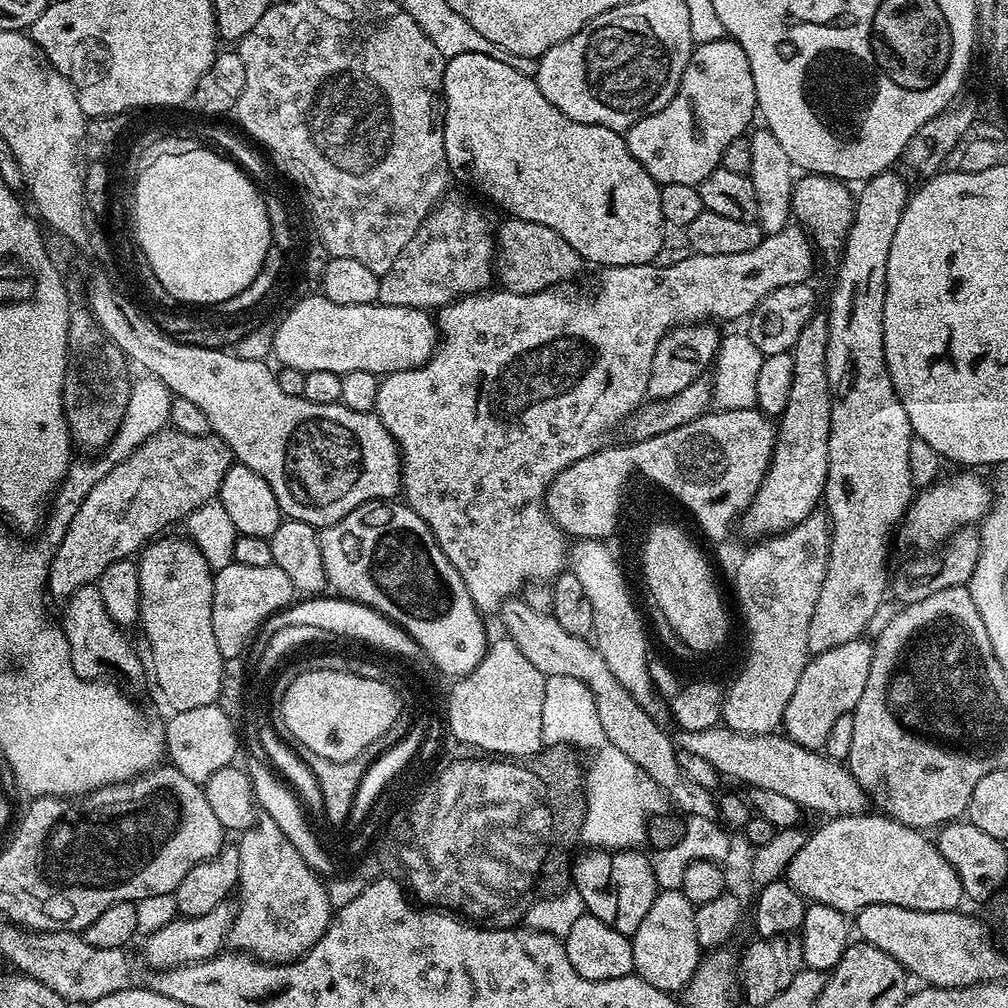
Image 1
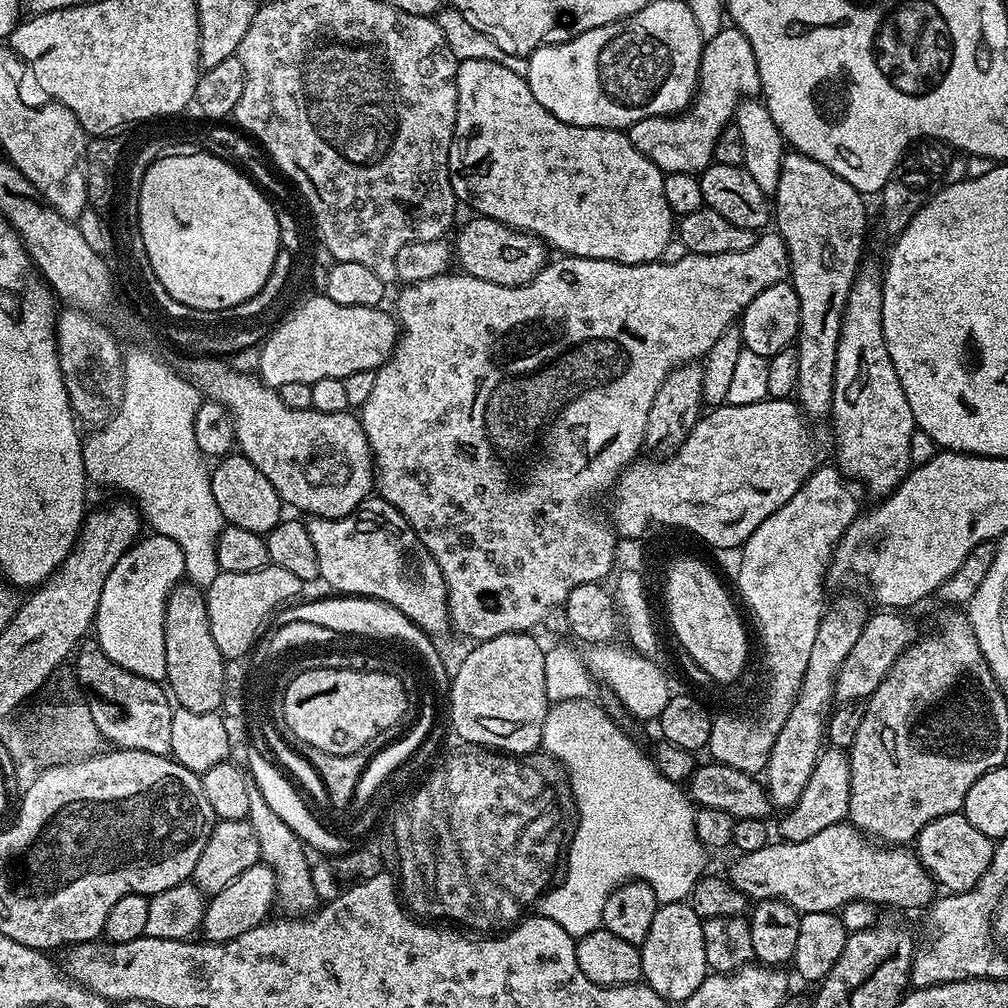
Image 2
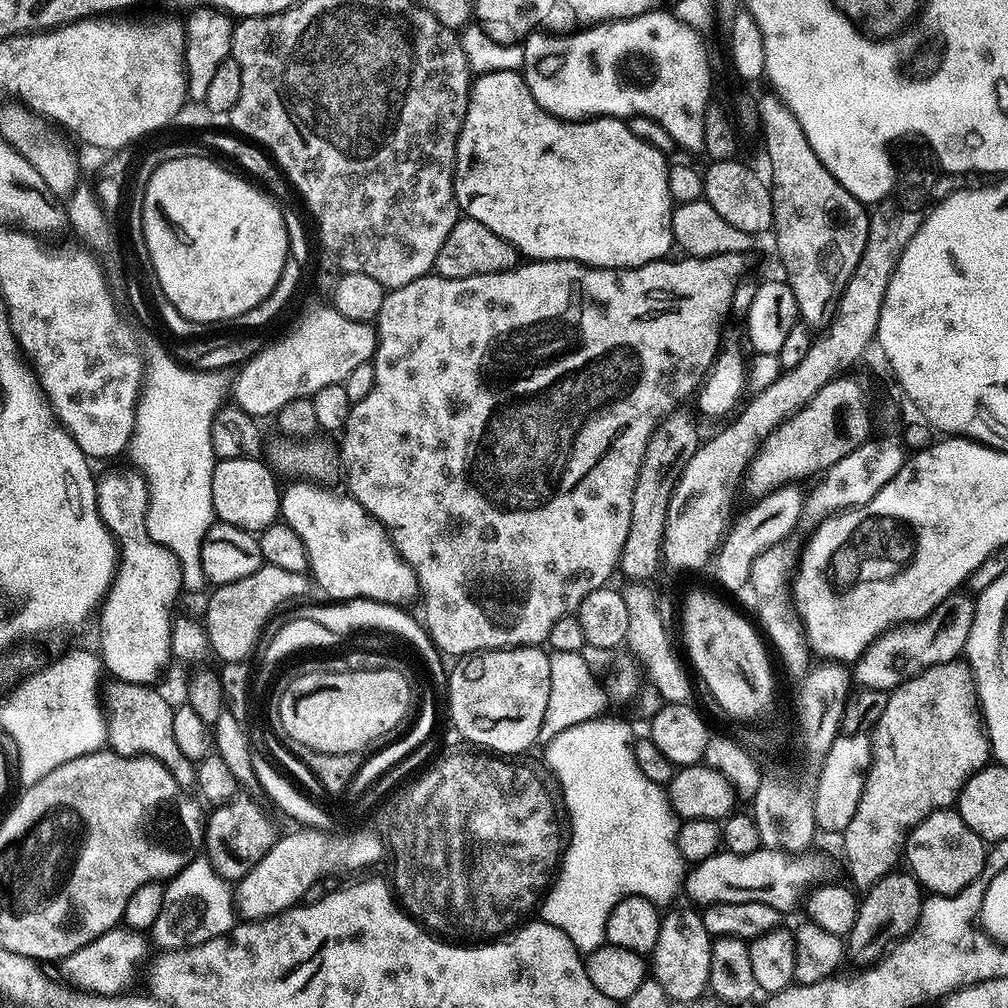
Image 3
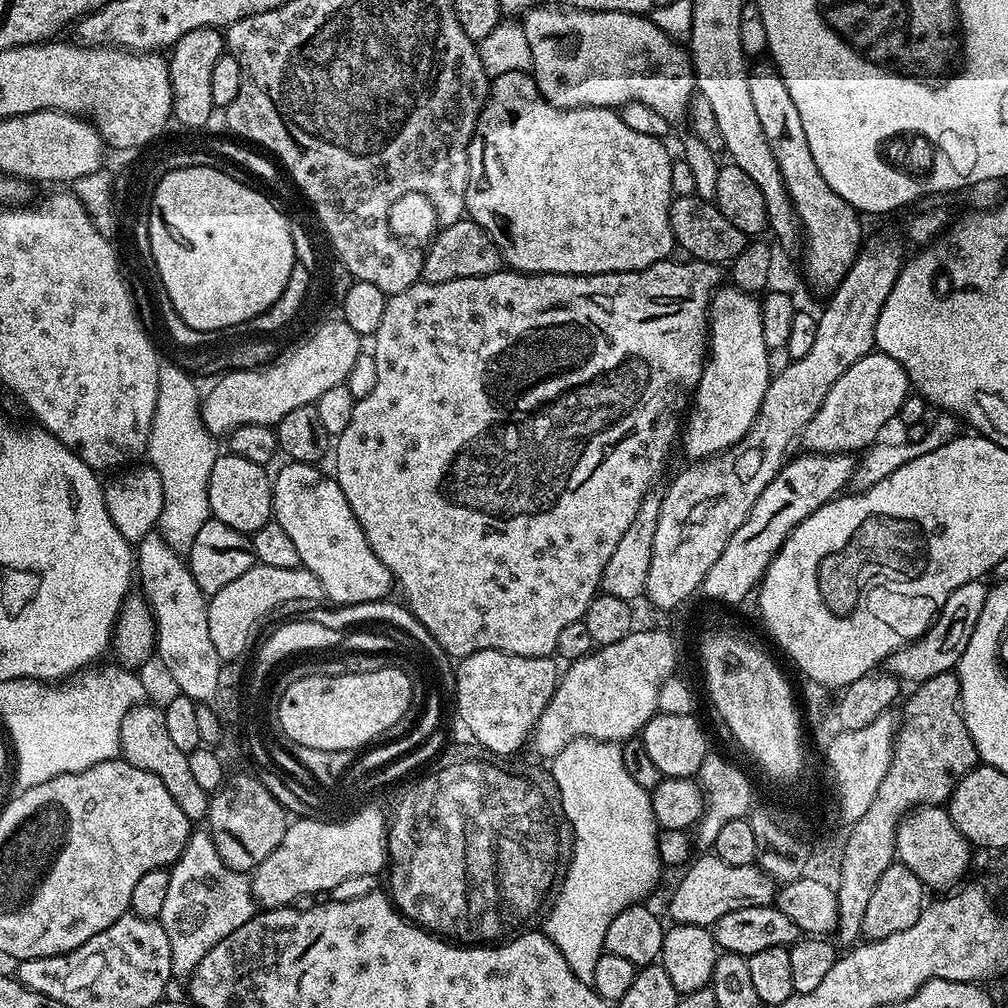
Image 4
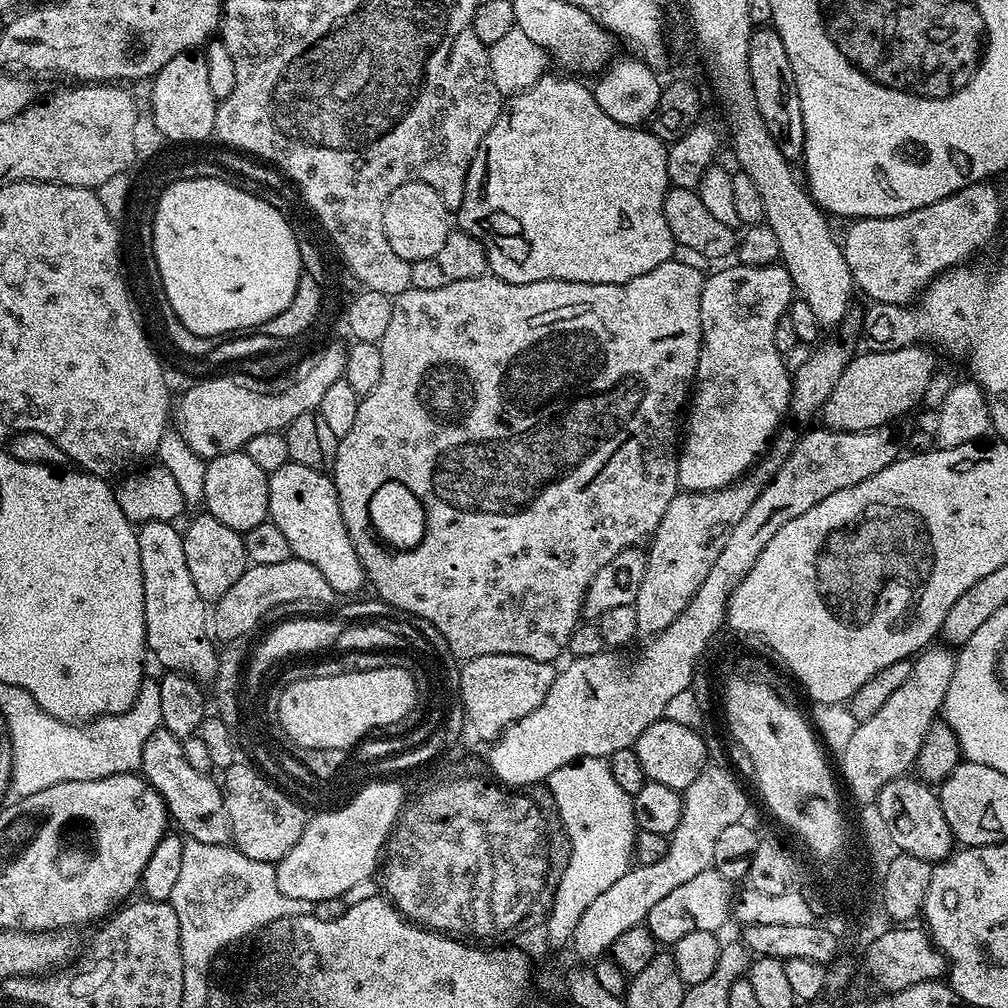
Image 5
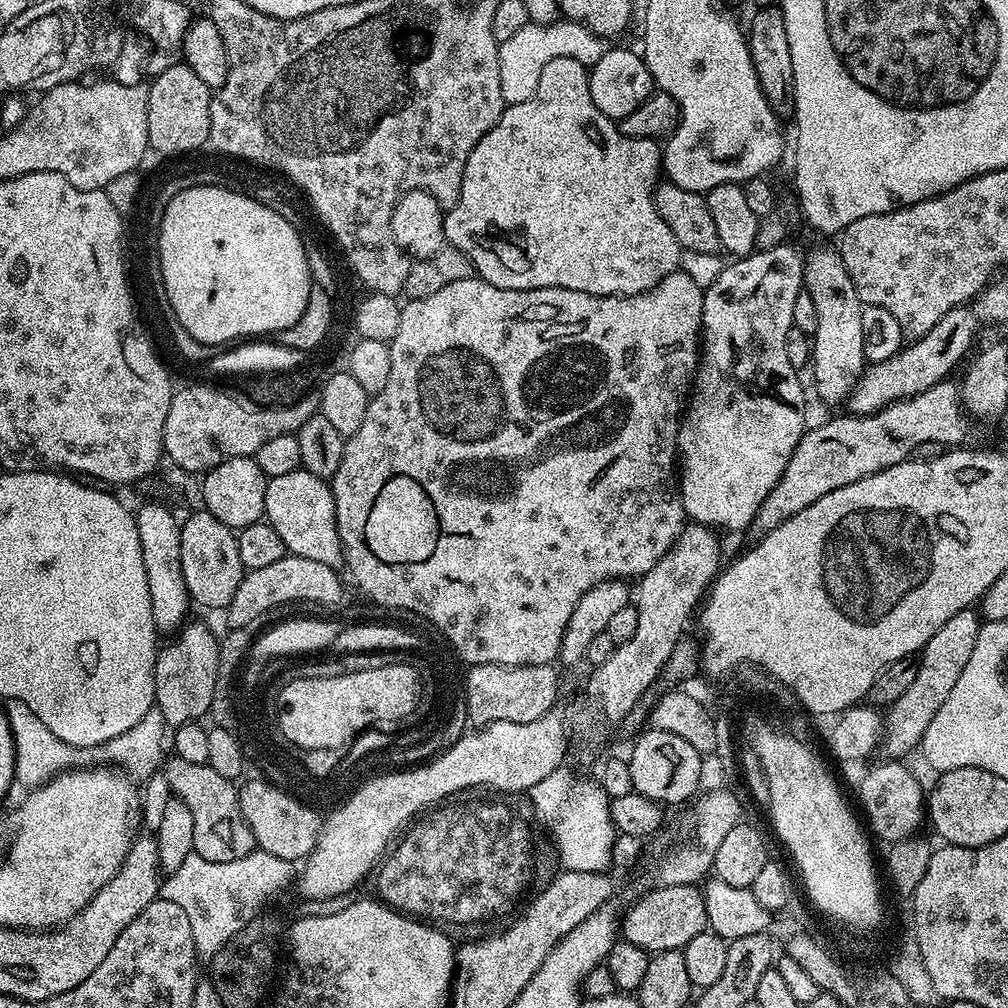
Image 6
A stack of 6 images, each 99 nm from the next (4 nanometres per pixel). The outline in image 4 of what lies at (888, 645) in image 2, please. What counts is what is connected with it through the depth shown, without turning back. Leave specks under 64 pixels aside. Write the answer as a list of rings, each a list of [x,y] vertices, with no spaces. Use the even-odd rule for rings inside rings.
[[[983,579],[966,582],[966,586],[958,586],[946,598],[931,626],[917,640],[889,654],[886,670],[897,676],[901,682],[912,680],[913,685],[923,684],[943,672],[951,672],[959,664],[966,650],[966,642],[970,642],[970,634],[974,634],[974,626],[978,626],[978,618],[982,615],[982,606],[986,606],[986,598],[990,591]]]

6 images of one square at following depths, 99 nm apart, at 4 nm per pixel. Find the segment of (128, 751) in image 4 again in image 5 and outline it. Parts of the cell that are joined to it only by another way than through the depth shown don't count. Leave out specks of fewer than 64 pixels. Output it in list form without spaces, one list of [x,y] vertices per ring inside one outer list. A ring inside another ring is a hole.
[[[162,726],[154,730],[142,747],[139,771],[152,785],[152,789],[164,799],[171,823],[175,827],[177,824],[187,839],[207,844],[228,844],[231,841],[232,831],[221,785],[217,781],[215,784],[209,773],[194,770],[194,766],[186,762],[181,737],[170,734]]]

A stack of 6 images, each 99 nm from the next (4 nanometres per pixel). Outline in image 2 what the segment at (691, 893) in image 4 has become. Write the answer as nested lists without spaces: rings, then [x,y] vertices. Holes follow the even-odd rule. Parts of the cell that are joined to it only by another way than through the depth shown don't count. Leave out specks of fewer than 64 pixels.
[[[847,822],[843,824],[835,824],[834,826],[826,826],[826,830],[821,830],[819,834],[814,834],[814,838],[806,838],[806,842],[794,842],[789,844],[787,842],[770,842],[762,850],[754,850],[753,852],[743,853],[739,857],[740,861],[732,868],[730,879],[732,885],[738,890],[742,890],[742,894],[746,894],[753,901],[758,900],[784,900],[790,906],[794,906],[797,912],[803,914],[805,912],[836,912],[844,907],[844,905],[854,902],[855,900],[865,900],[877,906],[889,904],[892,908],[921,908],[927,909],[932,901],[938,895],[938,885],[932,879],[932,875],[928,873],[922,866],[922,862],[916,857],[915,851],[909,850],[904,846],[881,846],[879,843],[873,842],[864,833]]]

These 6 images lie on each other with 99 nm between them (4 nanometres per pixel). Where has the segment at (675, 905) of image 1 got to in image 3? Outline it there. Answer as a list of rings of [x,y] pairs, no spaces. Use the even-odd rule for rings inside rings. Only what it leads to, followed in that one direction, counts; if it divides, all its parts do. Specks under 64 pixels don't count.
[[[680,908],[663,917],[658,930],[658,942],[650,953],[650,972],[668,995],[669,1001],[696,1000],[708,988],[710,950],[713,937],[708,935],[704,917],[699,911]]]

